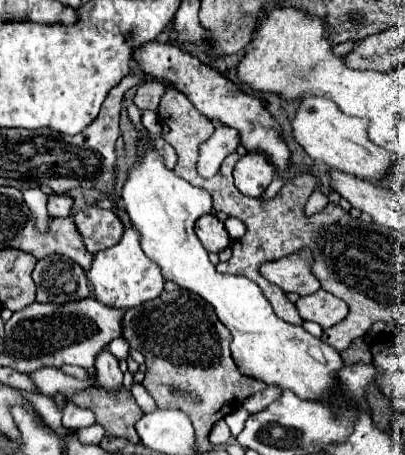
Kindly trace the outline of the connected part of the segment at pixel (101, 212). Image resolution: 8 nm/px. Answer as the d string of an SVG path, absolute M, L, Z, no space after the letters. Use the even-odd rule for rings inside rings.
M84 208L74 214L74 222L84 238L86 248L94 254L106 248L112 248L120 242L124 234L124 224L120 218L104 208Z

